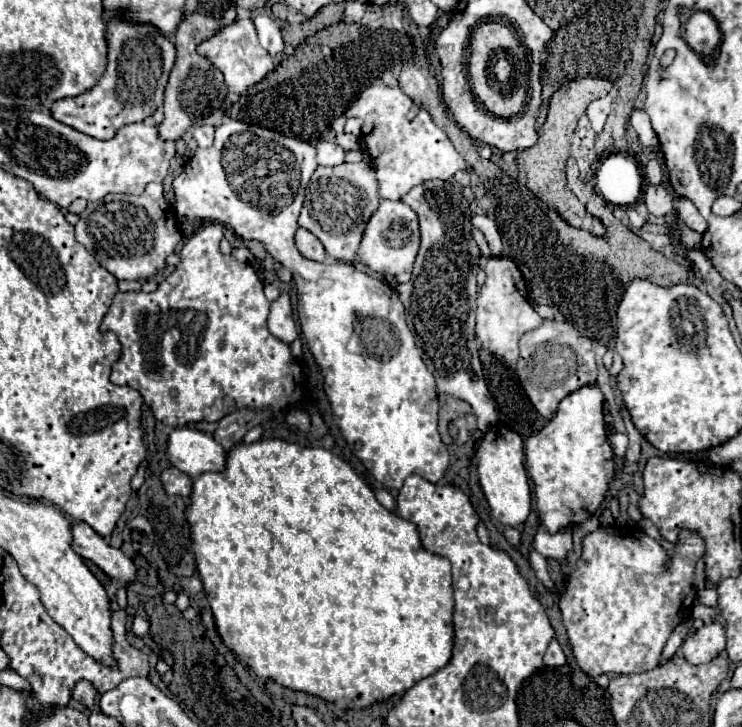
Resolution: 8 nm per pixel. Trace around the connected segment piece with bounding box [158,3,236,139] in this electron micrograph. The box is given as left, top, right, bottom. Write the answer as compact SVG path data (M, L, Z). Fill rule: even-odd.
M234 3L228 5L228 9L224 11L224 15L220 19L204 19L198 13L182 17L178 31L176 31L178 57L176 57L176 63L174 63L174 69L170 73L166 93L164 93L164 121L158 127L162 139L180 139L194 123L212 115L216 109L220 109L224 105L224 97L226 97L224 75L220 75L220 71L216 71L216 67L212 67L210 59L200 55L196 51L196 47L204 39L210 39L212 35L216 35L216 31L220 27L226 27L228 23L234 23L234 21L236 21L236 5Z

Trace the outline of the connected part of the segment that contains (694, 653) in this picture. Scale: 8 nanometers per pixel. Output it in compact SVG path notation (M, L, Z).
M714 621L690 633L684 639L680 651L690 665L702 665L718 657L724 651L724 647L726 647L724 625L720 621Z

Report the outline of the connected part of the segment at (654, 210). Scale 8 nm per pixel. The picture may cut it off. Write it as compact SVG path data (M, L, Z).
M648 185L644 193L644 203L652 215L666 215L672 207L672 197L666 193L662 185Z

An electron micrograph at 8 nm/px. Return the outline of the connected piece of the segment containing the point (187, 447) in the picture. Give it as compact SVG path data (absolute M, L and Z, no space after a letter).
M176 429L168 439L168 461L192 479L208 471L226 469L226 449L210 433L196 429Z

